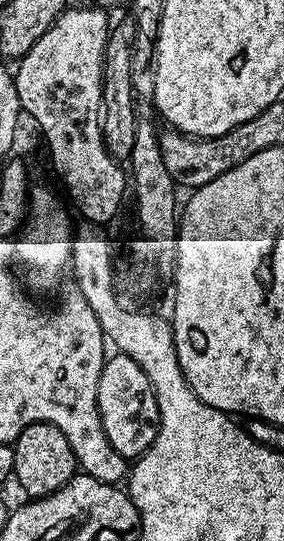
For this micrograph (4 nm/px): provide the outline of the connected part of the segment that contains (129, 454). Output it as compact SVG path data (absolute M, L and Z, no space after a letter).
M113 353L105 361L102 376L98 380L98 408L102 428L123 458L135 460L154 444L154 436L160 427L158 400L146 372L130 356Z

